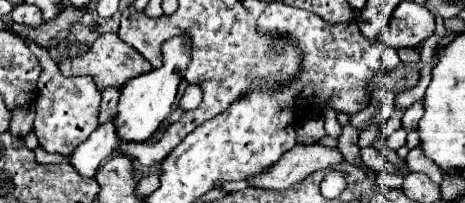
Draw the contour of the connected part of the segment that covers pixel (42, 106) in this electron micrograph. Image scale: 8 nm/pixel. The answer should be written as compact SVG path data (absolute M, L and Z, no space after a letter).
M26 43L30 51L42 63L42 75L38 79L38 99L36 99L36 121L34 133L40 141L40 147L48 153L72 155L72 151L88 139L88 135L98 127L98 107L100 107L100 91L96 89L90 77L64 77L46 49L40 49L36 43Z

